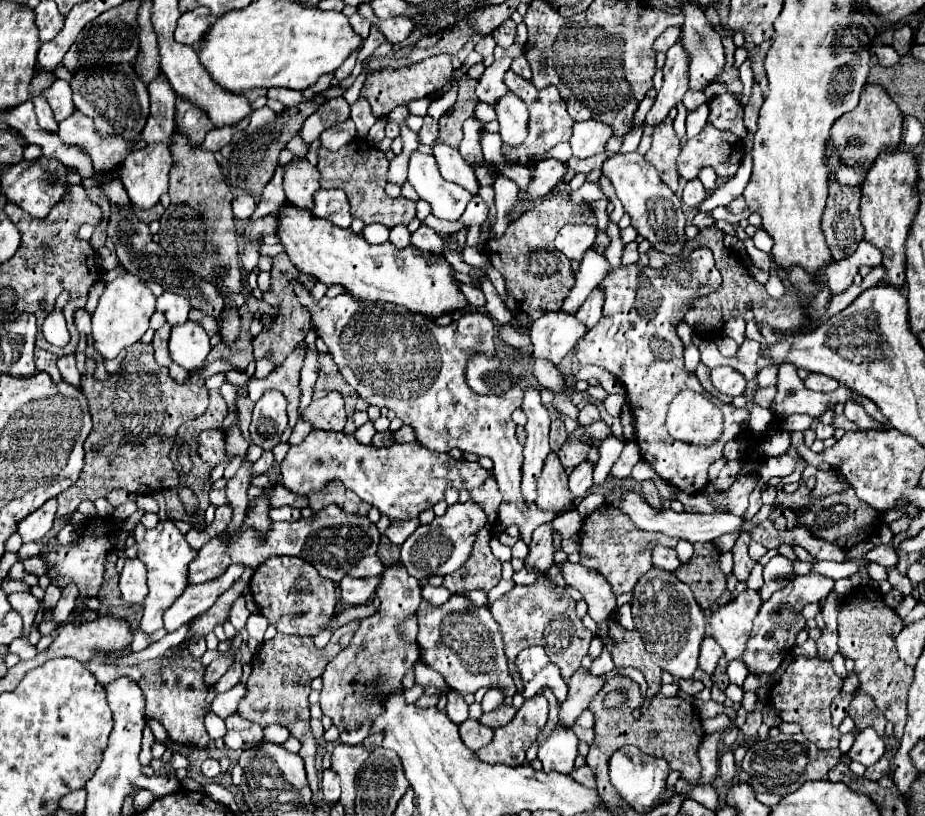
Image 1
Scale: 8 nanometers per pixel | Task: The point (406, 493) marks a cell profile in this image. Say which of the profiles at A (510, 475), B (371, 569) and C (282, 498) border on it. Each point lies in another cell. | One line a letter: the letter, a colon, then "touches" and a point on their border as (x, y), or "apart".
A: touches (430, 448)
B: apart
C: touches (293, 492)

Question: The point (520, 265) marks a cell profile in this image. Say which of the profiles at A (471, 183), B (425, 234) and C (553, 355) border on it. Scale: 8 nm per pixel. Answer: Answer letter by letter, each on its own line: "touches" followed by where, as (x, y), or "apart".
A: apart
B: apart
C: touches (546, 312)

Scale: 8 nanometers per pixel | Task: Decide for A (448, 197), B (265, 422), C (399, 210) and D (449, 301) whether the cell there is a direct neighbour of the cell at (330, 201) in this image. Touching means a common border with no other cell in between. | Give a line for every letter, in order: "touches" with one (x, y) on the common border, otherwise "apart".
A: apart
B: apart
C: touches (345, 196)
D: touches (328, 220)

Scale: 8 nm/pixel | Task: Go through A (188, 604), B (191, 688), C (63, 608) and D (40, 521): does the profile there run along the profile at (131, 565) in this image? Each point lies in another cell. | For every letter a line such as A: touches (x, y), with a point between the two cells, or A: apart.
A: apart
B: apart
C: apart
D: apart

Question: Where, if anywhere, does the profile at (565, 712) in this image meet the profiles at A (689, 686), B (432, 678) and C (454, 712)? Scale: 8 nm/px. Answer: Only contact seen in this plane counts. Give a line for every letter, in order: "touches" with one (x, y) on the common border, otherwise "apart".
A: apart
B: apart
C: apart

